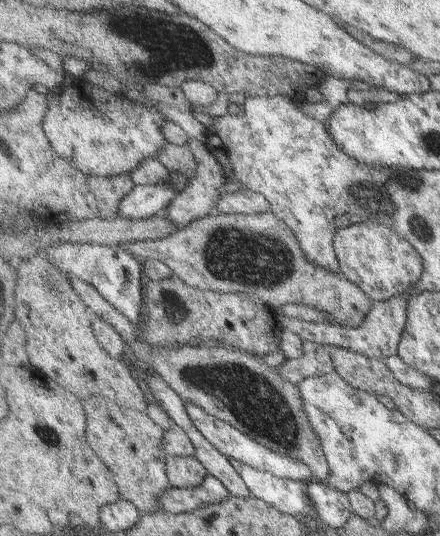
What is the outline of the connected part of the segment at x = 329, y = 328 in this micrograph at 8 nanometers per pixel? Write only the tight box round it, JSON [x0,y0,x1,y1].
[279,294,411,359]

